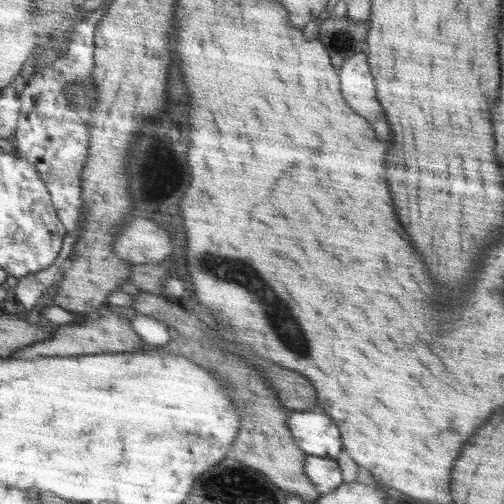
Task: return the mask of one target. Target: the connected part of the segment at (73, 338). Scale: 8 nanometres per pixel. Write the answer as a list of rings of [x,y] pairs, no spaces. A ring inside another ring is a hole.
[[[100,310],[98,318],[86,319],[82,323],[72,323],[71,325],[59,325],[54,327],[52,335],[44,341],[38,341],[32,345],[18,349],[16,353],[12,353],[14,358],[24,358],[32,360],[40,356],[78,356],[90,355],[92,352],[96,353],[133,353],[140,348],[147,346],[144,339],[132,329],[130,320],[126,316],[108,311]]]

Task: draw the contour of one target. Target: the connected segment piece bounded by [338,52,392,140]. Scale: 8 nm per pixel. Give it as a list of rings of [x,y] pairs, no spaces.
[[[360,52],[348,58],[348,62],[342,64],[338,76],[342,86],[342,96],[348,102],[348,106],[356,114],[372,122],[372,126],[376,128],[376,136],[380,136],[380,140],[390,140],[392,130],[377,100],[375,80],[370,72],[367,53]]]

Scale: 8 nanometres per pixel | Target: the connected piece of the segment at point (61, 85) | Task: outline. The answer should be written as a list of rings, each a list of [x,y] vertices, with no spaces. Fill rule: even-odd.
[[[108,5],[88,12],[84,22],[76,24],[68,51],[54,63],[42,67],[38,73],[28,77],[22,90],[22,108],[15,131],[15,150],[20,152],[24,160],[35,165],[38,175],[46,183],[46,187],[50,188],[54,209],[69,234],[79,225],[78,214],[82,204],[81,174],[87,158],[89,132],[85,120],[77,116],[77,111],[67,100],[64,90],[74,82],[84,82],[86,76],[91,76],[95,49],[94,33],[106,10]]]

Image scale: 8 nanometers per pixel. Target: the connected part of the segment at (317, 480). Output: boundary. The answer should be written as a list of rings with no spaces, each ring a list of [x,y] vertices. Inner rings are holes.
[[[307,455],[304,473],[316,485],[321,495],[326,495],[343,483],[337,459]]]

